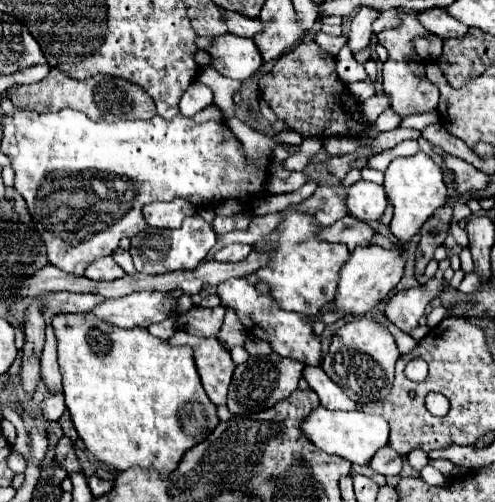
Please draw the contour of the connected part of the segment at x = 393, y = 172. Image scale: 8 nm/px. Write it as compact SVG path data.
M417 152L415 156L407 158L395 158L389 168L385 170L385 182L383 188L393 204L393 220L391 220L391 232L401 240L409 242L413 234L439 210L445 206L445 182L441 168L423 152Z

